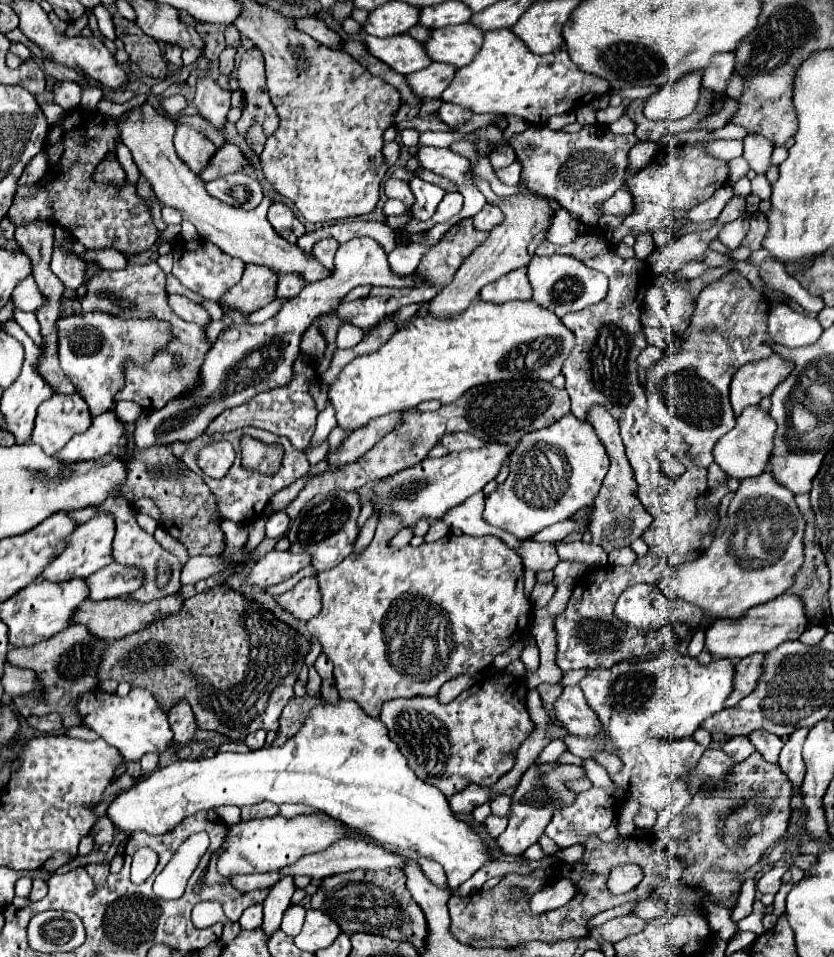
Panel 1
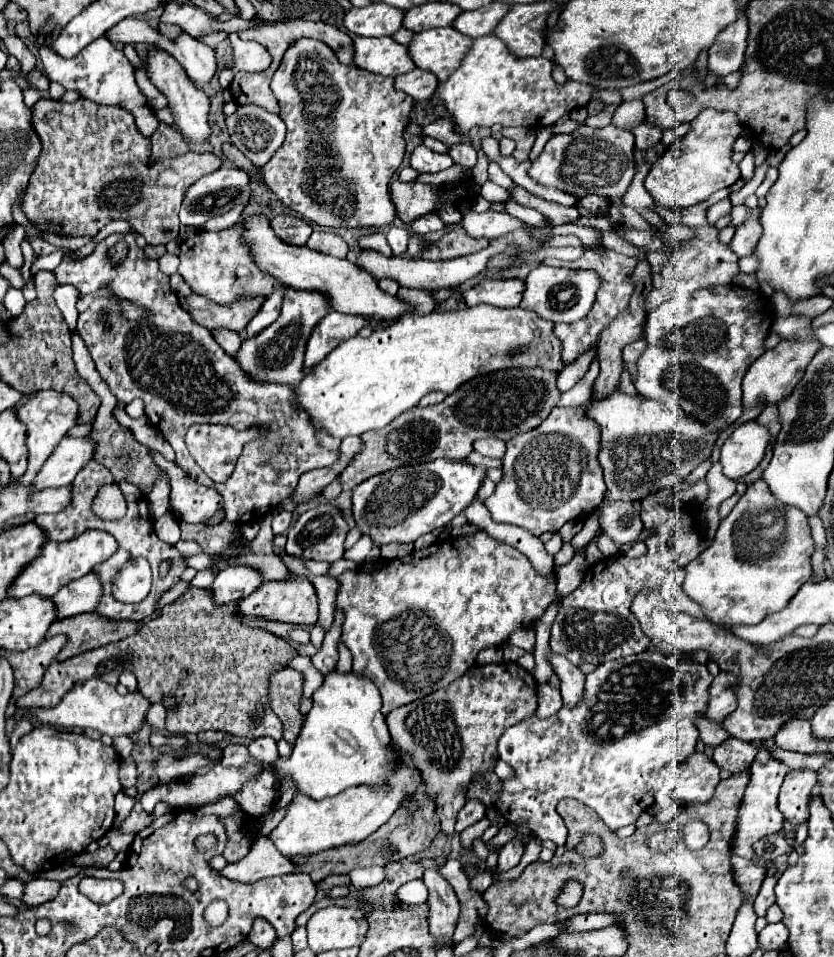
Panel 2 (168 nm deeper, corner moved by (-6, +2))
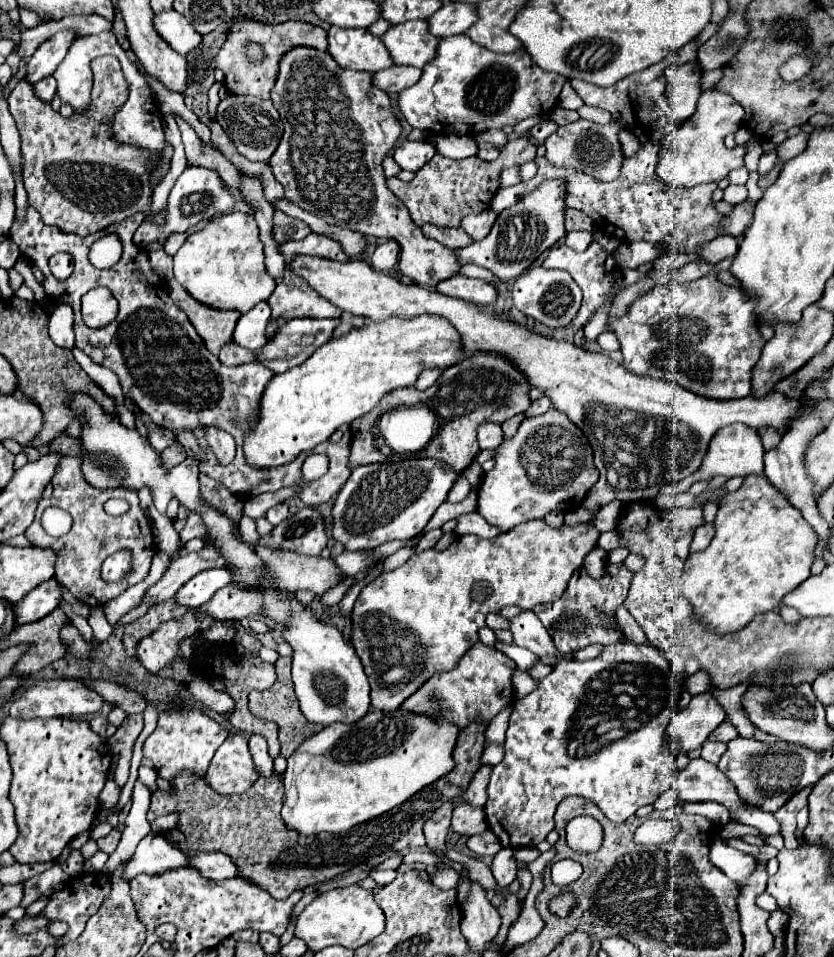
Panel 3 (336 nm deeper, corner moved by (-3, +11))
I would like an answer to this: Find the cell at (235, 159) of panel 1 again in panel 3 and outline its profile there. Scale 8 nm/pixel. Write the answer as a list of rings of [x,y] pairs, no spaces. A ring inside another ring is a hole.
[[[99,57],[91,63],[91,69],[95,75],[91,103],[83,113],[73,113],[67,119],[61,117],[59,111],[53,111],[49,103],[35,97],[33,85],[27,85],[23,77],[9,93],[9,109],[21,135],[21,153],[25,163],[23,175],[25,175],[25,189],[29,195],[29,203],[39,211],[45,225],[55,225],[67,233],[75,233],[83,237],[111,223],[123,221],[135,211],[145,213],[147,221],[159,221],[159,225],[163,225],[165,209],[159,211],[157,215],[149,215],[153,201],[151,175],[157,169],[157,165],[161,165],[161,157],[157,157],[155,153],[147,153],[147,149],[139,149],[133,145],[119,145],[119,141],[111,137],[111,117],[125,103],[125,79],[121,73],[121,65],[119,61],[115,61],[115,57]],[[147,163],[153,165],[149,173],[147,173]]]

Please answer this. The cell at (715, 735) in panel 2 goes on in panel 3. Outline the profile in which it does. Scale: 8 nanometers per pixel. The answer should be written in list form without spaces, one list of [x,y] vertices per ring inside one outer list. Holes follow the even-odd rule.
[[[723,721],[717,729],[713,729],[713,731],[711,731],[709,741],[725,741],[725,743],[729,743],[729,741],[731,741],[731,739],[735,739],[735,737],[739,737],[739,733],[737,733],[737,729],[733,727],[733,723]]]

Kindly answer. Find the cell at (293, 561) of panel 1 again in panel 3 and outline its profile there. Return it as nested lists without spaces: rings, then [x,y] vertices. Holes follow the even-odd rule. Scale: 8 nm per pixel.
[[[227,569],[201,571],[177,591],[175,599],[179,601],[179,605],[185,605],[185,607],[201,607],[219,589],[227,585],[231,585],[231,573],[227,573]]]

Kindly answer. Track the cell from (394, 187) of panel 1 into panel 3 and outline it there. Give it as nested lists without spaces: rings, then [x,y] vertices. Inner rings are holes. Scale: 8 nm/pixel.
[[[519,137],[509,141],[497,161],[481,161],[477,157],[467,159],[447,159],[439,153],[417,171],[415,179],[405,183],[397,177],[387,179],[387,187],[397,195],[403,205],[407,205],[411,219],[415,225],[431,223],[437,227],[459,227],[459,221],[469,213],[481,213],[489,209],[489,203],[499,187],[499,173],[507,167],[527,163],[535,157],[535,145],[527,137]]]

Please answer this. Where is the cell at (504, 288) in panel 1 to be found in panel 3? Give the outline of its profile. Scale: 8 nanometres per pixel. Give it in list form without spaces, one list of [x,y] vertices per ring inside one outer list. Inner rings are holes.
[[[463,275],[449,277],[437,285],[437,291],[443,295],[459,297],[463,301],[471,301],[475,305],[493,305],[497,301],[497,287],[483,279],[469,279]]]

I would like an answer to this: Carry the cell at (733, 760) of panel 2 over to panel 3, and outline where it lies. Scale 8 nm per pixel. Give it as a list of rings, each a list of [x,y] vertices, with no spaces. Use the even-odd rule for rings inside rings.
[[[705,741],[703,743],[703,751],[701,751],[701,757],[711,761],[711,763],[717,763],[721,759],[721,755],[727,751],[727,743],[713,743],[713,741]]]

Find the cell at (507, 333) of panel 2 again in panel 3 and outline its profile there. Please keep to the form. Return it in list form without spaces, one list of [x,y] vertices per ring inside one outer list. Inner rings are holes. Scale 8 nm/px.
[[[423,315],[413,317],[411,321],[403,321],[403,317],[391,317],[387,321],[369,321],[361,329],[353,329],[347,335],[327,341],[303,365],[297,365],[295,369],[273,377],[261,399],[259,423],[255,431],[247,435],[243,447],[245,459],[249,465],[255,467],[277,467],[291,463],[301,451],[309,451],[315,445],[327,441],[341,425],[367,415],[371,409],[375,409],[375,405],[379,405],[379,401],[387,393],[415,385],[421,371],[445,371],[449,369],[449,365],[457,365],[461,359],[465,359],[465,353],[463,343],[459,341],[459,333],[455,333],[455,327],[449,321],[443,321],[441,317]]]

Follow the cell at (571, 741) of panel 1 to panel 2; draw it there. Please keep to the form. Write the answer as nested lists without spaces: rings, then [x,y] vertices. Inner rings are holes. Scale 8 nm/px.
[[[654,648],[600,664],[594,672],[586,674],[580,704],[564,704],[550,718],[528,716],[502,734],[498,740],[498,758],[512,766],[514,774],[502,780],[502,790],[494,806],[496,812],[506,818],[510,826],[526,824],[536,838],[552,840],[558,846],[566,842],[566,826],[556,812],[562,798],[576,798],[590,806],[612,832],[634,824],[649,800],[676,795],[678,780],[684,780],[680,766],[694,754],[698,740],[696,718],[702,716],[706,706],[710,682],[712,676],[706,666],[692,660],[676,660],[676,656],[662,654]]]

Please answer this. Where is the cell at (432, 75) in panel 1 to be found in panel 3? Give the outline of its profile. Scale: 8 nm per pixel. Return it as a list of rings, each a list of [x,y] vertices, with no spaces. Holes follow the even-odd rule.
[[[393,65],[393,67],[385,69],[385,71],[375,73],[373,83],[379,89],[385,89],[387,93],[401,93],[409,85],[415,85],[415,81],[419,79],[419,73],[421,73],[421,69],[417,69],[417,67]]]

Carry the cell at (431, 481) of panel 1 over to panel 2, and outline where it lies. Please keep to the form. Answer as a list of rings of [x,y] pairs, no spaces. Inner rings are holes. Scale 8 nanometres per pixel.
[[[448,458],[402,466],[386,474],[364,480],[352,494],[352,516],[362,536],[370,536],[374,546],[412,544],[434,528],[448,526],[474,498],[486,476],[484,468],[470,462],[454,462]]]

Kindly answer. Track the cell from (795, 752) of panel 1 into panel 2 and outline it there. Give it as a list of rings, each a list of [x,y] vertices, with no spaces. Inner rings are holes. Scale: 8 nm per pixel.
[[[794,770],[786,774],[778,796],[778,808],[784,820],[788,820],[794,826],[804,824],[808,820],[810,816],[808,804],[812,800],[814,786],[816,786],[816,772]]]

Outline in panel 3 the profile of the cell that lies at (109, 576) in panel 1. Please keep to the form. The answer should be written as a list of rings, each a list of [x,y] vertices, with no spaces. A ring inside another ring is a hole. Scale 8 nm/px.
[[[53,577],[51,581],[45,581],[43,585],[35,587],[25,599],[15,603],[17,623],[23,625],[23,623],[39,621],[41,617],[57,609],[61,601],[63,601],[63,585]]]

